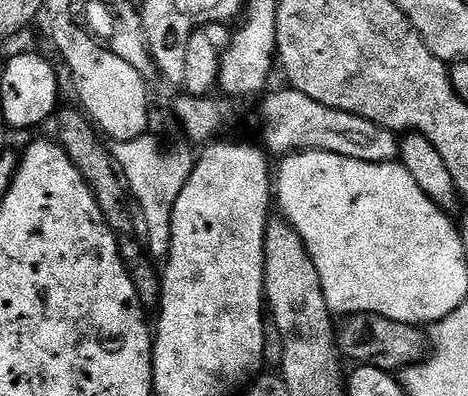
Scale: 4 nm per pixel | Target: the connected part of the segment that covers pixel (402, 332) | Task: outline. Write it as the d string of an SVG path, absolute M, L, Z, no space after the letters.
M349 314L338 326L340 353L352 364L373 366L389 372L403 372L409 366L424 361L430 343L425 331L398 320L390 320L377 314Z

